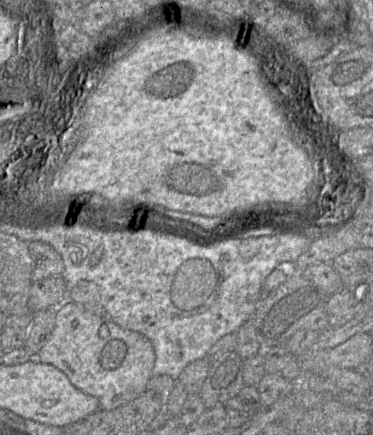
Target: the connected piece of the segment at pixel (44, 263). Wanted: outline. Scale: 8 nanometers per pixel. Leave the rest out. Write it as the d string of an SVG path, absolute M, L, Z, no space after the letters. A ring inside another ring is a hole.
M33 241L28 242L28 250L34 261L32 282L62 275L64 271L63 260L52 246L43 242Z

